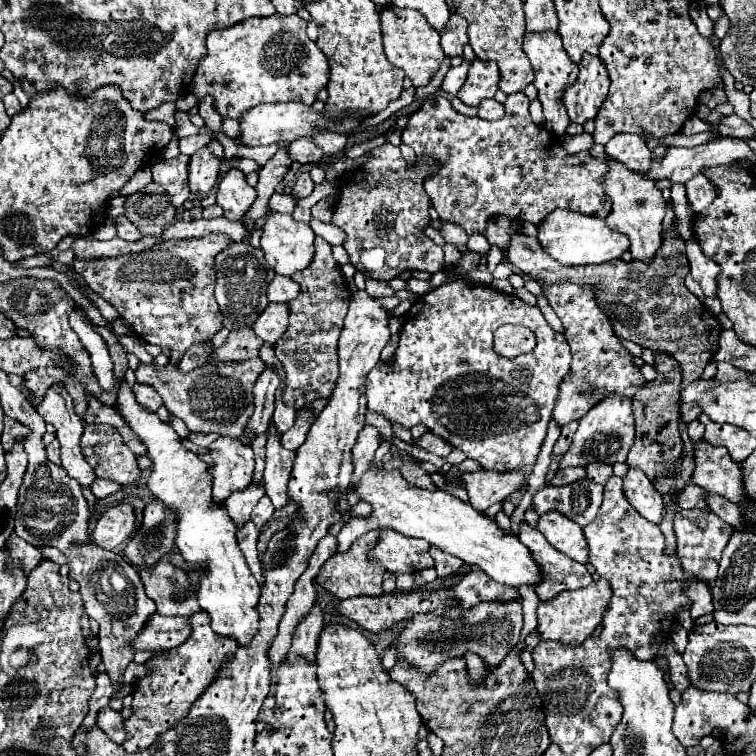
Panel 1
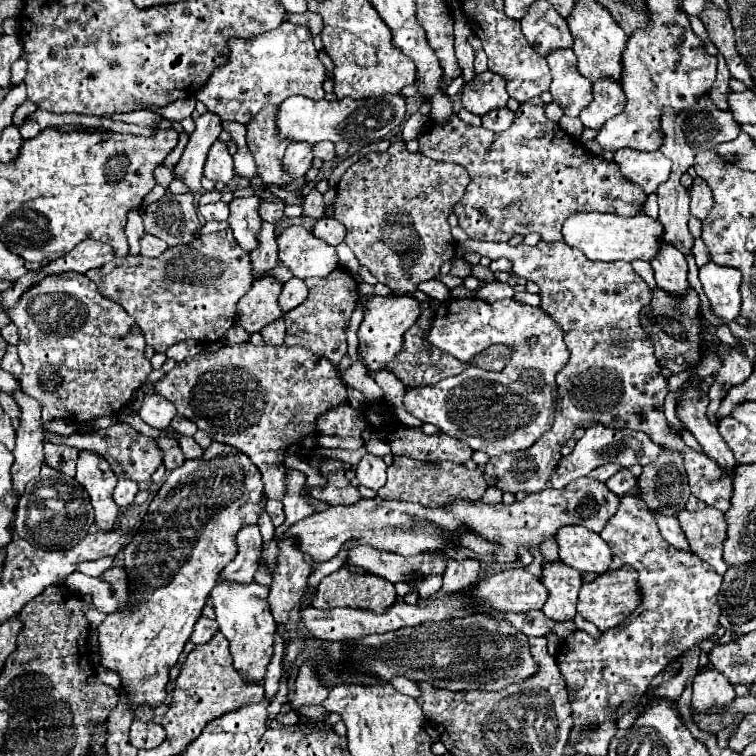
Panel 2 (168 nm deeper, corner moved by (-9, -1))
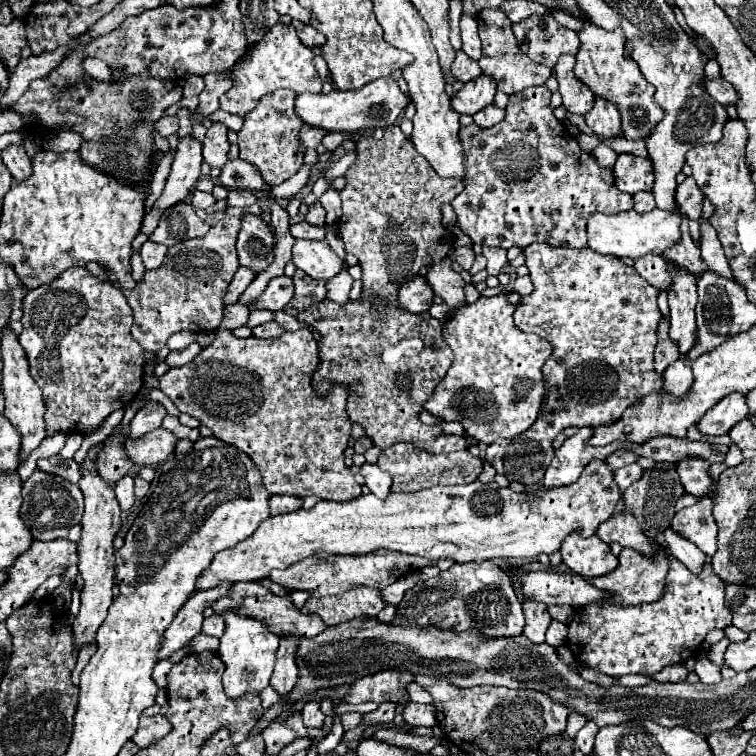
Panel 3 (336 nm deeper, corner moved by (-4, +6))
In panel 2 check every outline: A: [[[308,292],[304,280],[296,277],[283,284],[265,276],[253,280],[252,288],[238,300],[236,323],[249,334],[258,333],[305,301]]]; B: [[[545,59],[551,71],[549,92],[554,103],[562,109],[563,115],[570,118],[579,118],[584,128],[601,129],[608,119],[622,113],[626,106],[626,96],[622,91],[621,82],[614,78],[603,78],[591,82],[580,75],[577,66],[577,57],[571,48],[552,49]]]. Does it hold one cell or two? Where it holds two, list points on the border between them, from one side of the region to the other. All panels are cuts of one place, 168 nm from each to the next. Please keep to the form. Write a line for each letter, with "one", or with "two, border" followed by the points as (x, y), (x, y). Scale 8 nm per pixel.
A: two, border (282, 284), (277, 297), (277, 305), (284, 312)
B: two, border (593, 82), (591, 86), (592, 99), (581, 109), (579, 117)

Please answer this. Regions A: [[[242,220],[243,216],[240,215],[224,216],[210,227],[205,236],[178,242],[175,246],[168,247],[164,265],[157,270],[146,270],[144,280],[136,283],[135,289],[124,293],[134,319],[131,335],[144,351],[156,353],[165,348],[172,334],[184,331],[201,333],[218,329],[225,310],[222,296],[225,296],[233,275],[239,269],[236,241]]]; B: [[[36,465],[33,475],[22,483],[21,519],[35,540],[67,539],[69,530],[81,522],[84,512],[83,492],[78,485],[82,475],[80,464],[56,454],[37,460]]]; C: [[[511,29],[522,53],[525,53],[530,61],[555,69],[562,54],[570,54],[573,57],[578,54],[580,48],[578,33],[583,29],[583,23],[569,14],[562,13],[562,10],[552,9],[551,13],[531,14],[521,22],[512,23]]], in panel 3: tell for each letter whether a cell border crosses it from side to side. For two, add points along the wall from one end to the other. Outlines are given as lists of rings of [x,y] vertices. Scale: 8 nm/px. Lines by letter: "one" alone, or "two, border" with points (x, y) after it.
A: one
B: two, border (37, 469), (57, 476), (77, 484)
C: two, border (551, 12), (552, 17), (558, 23), (577, 33)

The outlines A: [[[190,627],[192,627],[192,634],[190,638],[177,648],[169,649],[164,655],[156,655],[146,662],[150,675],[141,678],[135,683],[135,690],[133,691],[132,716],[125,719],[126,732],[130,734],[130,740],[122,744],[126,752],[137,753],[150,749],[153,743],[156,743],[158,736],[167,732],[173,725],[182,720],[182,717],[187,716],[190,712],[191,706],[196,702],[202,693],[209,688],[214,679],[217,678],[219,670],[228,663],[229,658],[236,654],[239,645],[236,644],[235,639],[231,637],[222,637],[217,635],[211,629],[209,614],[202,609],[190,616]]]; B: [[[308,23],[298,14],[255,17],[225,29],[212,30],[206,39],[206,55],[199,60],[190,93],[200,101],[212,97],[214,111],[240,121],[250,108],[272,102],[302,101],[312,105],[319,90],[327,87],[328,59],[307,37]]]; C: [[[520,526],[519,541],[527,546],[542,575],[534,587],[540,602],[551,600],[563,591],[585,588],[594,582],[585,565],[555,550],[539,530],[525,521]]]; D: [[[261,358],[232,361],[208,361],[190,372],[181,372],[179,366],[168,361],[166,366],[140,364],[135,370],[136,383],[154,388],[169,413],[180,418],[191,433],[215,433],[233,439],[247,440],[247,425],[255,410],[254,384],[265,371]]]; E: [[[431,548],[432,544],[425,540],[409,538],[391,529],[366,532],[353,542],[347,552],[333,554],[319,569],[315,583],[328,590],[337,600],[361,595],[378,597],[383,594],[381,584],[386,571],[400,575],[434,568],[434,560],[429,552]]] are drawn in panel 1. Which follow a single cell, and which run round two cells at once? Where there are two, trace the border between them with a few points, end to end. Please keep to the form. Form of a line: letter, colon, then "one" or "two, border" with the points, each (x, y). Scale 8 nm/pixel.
A: one
B: one
C: one
D: one
E: two, border (379, 531), (375, 543), (367, 553), (367, 557), (377, 562), (385, 571)

